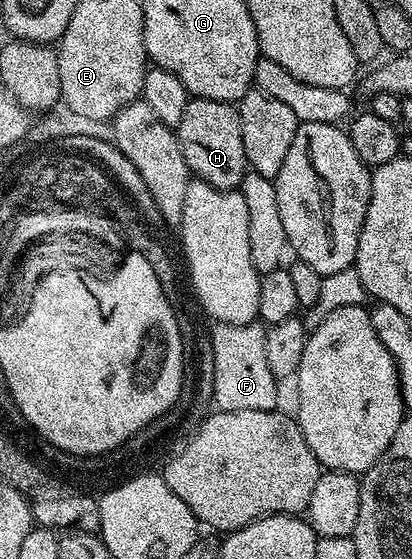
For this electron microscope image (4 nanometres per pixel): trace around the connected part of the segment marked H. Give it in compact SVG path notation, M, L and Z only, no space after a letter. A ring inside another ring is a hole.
M197 96L189 99L182 122L174 129L182 158L195 179L227 192L239 189L248 159L242 142L242 122L235 103Z

